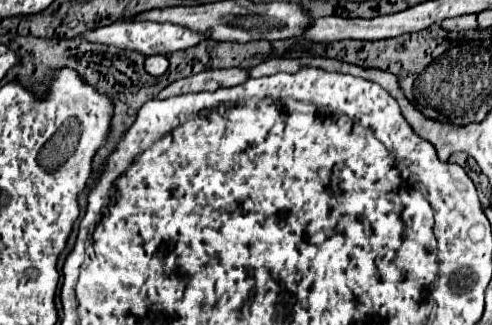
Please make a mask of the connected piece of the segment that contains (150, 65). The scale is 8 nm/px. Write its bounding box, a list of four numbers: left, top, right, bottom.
[144,55,168,77]

